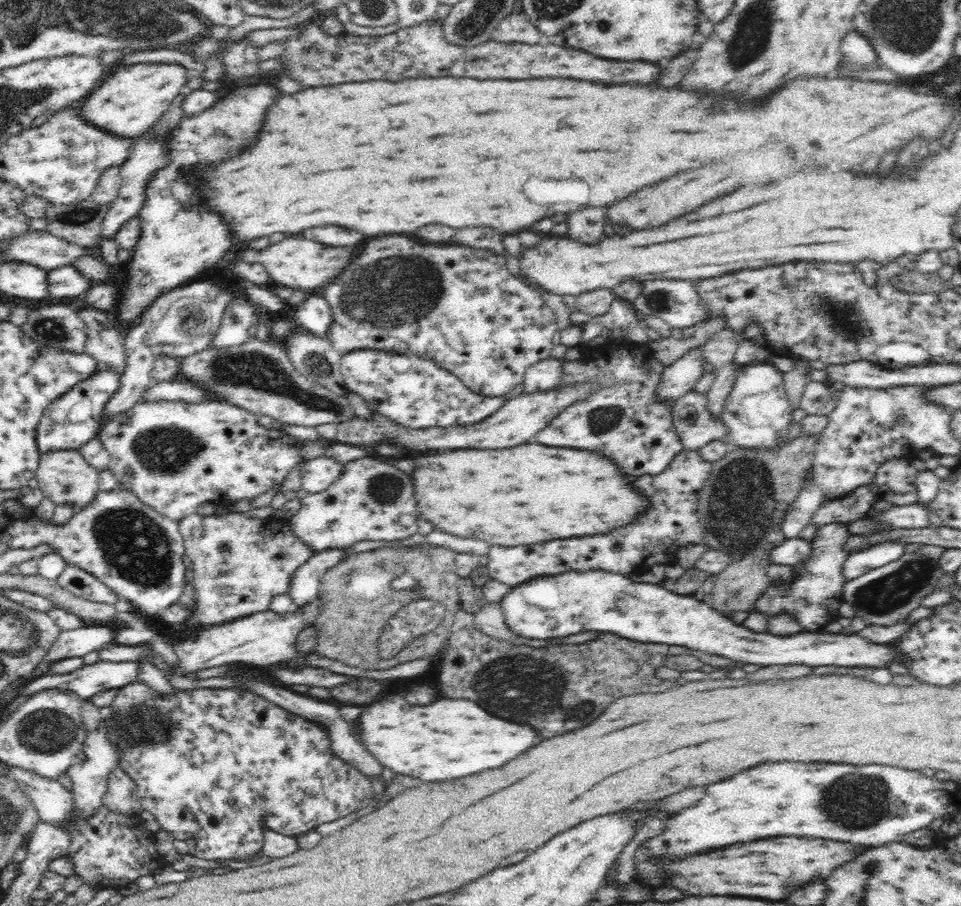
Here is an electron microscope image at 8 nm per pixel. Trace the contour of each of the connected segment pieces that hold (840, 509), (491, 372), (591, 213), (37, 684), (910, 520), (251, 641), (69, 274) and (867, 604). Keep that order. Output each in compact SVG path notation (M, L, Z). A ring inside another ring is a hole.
M869 485L855 488L846 496L824 503L812 516L810 525L820 528L838 522L855 521L870 511L876 496Z
M384 236L384 238L370 240L364 246L364 250L360 252L360 256L352 262L352 266L348 266L348 270L344 270L344 274L340 274L334 282L326 285L326 290L322 290L322 296L329 302L331 308L348 314L350 318L354 318L358 322L370 322L380 328L402 326L402 324L418 326L418 332L422 332L418 336L422 336L422 338L420 340L416 338L416 342L408 344L410 353L433 358L440 366L449 370L467 387L470 387L472 392L487 397L505 396L515 386L523 383L524 374L530 366L541 360L550 359L550 352L555 347L554 335L560 331L556 314L546 304L540 292L530 287L526 280L516 278L514 274L510 274L508 266L506 266L506 258L502 254L496 254L492 250L474 250L474 248L468 248L468 246L422 246L422 244L416 244L416 242L408 240L406 236Z
M586 208L568 216L568 234L578 242L598 242L604 228L604 208Z
M97 661L93 664L87 664L75 670L74 672L63 674L63 675L50 675L44 674L42 678L26 684L22 696L16 699L13 703L10 703L8 710L6 710L6 715L14 713L30 696L37 694L38 692L49 690L52 688L70 690L70 692L76 693L78 697L82 700L89 700L92 696L98 694L98 692L106 690L118 690L121 687L130 685L131 683L136 683L138 681L139 666L141 665L140 661L127 661L127 662L105 662Z
M914 503L892 507L890 510L878 515L875 520L882 524L890 524L897 529L926 528L932 525L928 517L929 511L926 503Z
M316 598L313 603L306 605L303 609L296 609L292 613L277 614L268 609L236 618L230 622L206 626L199 629L196 636L172 644L172 649L179 658L175 670L182 676L189 676L195 670L224 666L224 664L232 664L232 662L270 666L270 664L276 664L276 662L282 662L288 658L306 658L306 654L296 650L296 639L304 627L310 626L319 612L320 600Z
M62 266L62 268L48 271L47 283L49 296L54 299L84 294L94 285L92 280L72 266Z
M924 545L919 551L904 553L901 559L880 568L858 575L854 580L844 583L844 600L852 604L856 616L864 618L868 624L894 624L906 618L912 609L918 608L922 598L934 592L936 584L945 572L938 562L944 549L938 546Z

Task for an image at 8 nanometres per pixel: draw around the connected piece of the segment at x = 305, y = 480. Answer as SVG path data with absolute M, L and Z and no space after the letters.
M322 455L305 459L301 465L302 489L309 493L319 493L328 489L342 474L344 464L333 456Z

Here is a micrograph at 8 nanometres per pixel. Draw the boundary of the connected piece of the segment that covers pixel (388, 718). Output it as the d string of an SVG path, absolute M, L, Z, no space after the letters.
M399 692L382 698L380 702L374 702L372 706L366 706L360 714L360 722L354 728L354 736L360 744L366 746L366 750L386 768L390 768L396 774L422 778L426 782L436 780L448 780L448 778L462 778L476 772L482 772L486 768L498 768L504 762L514 760L518 754L528 750L534 740L536 732L530 726L520 726L508 720L500 720L490 716L486 710L482 710L472 700L436 700L428 706L410 706Z

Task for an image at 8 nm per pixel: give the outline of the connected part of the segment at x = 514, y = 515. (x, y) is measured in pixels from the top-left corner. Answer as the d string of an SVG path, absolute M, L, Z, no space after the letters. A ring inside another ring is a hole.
M540 444L514 446L510 450L450 450L414 460L412 472L418 514L442 532L478 538L492 546L524 546L556 538L606 534L612 528L634 522L644 510L644 496L632 490L614 462L588 450L548 448Z

